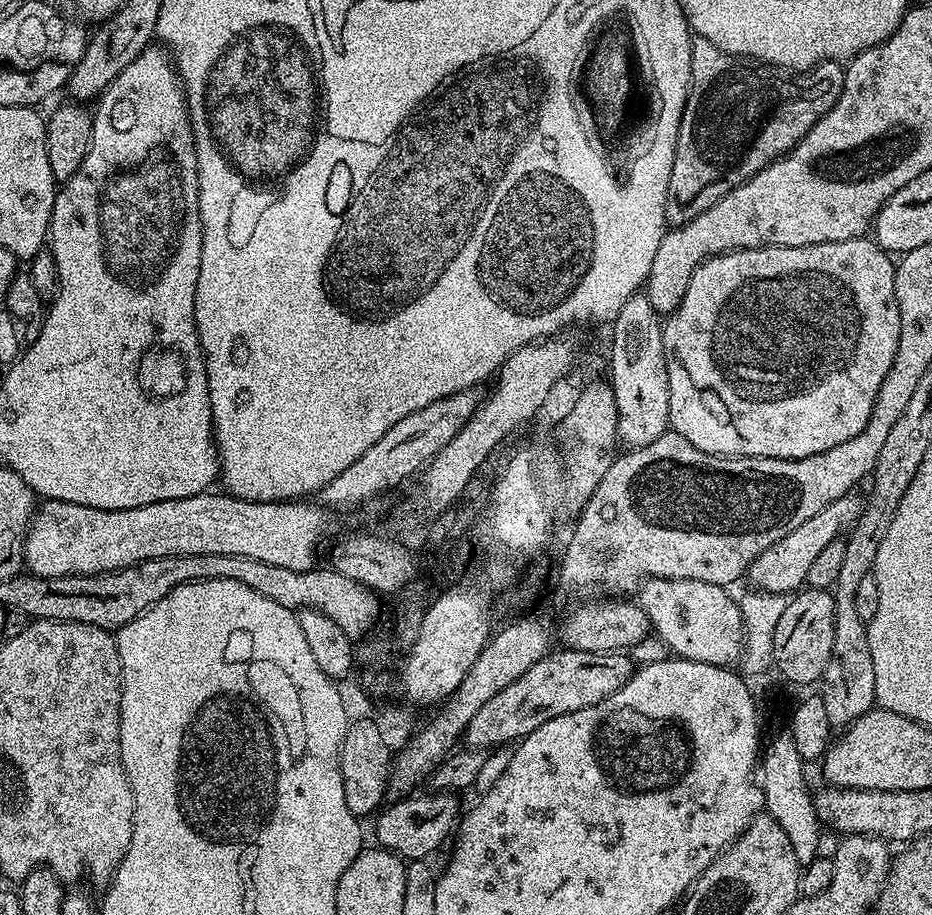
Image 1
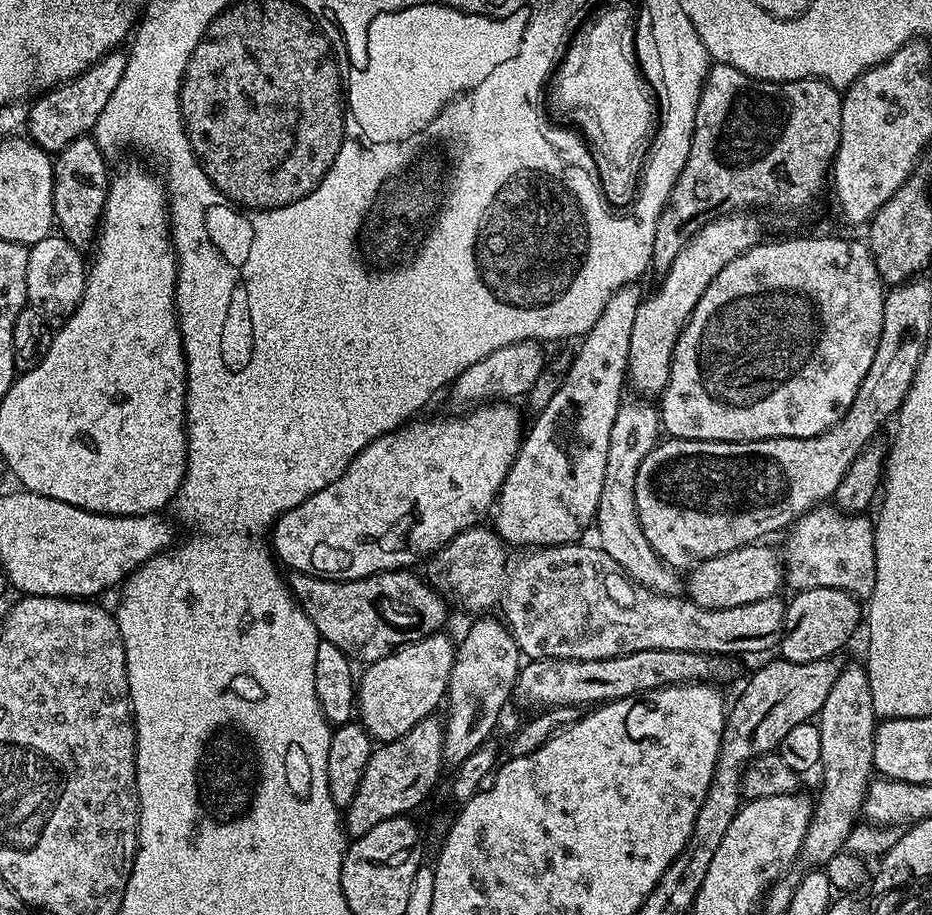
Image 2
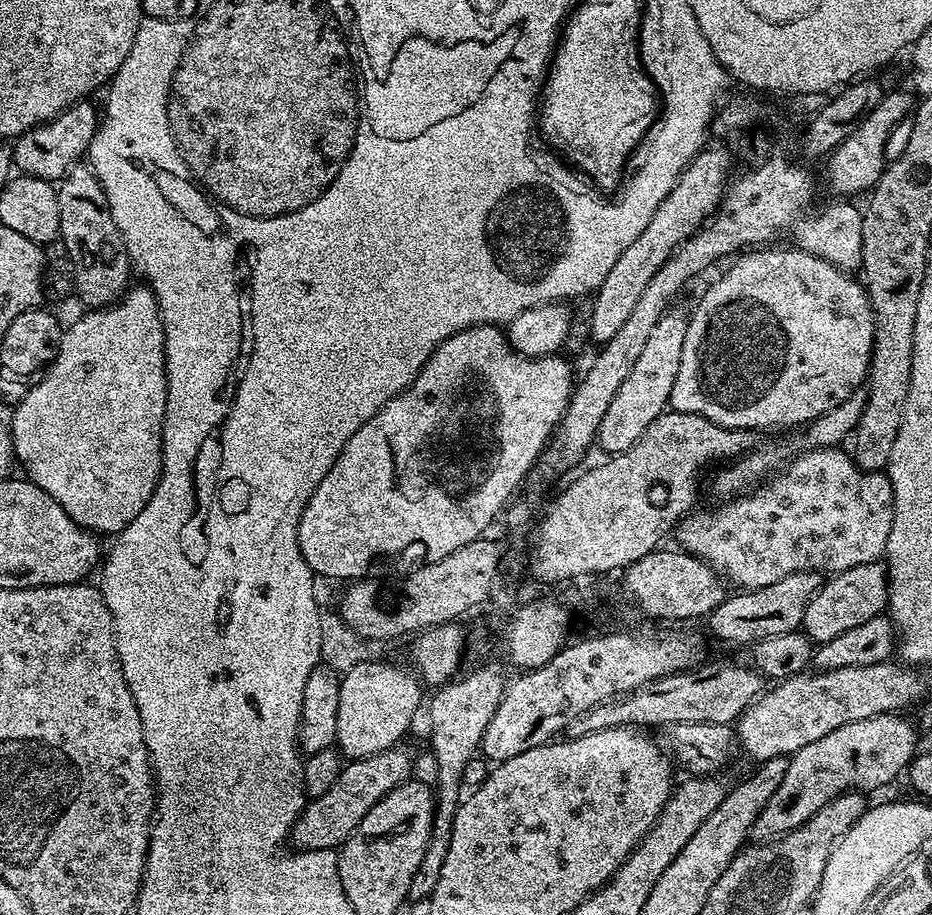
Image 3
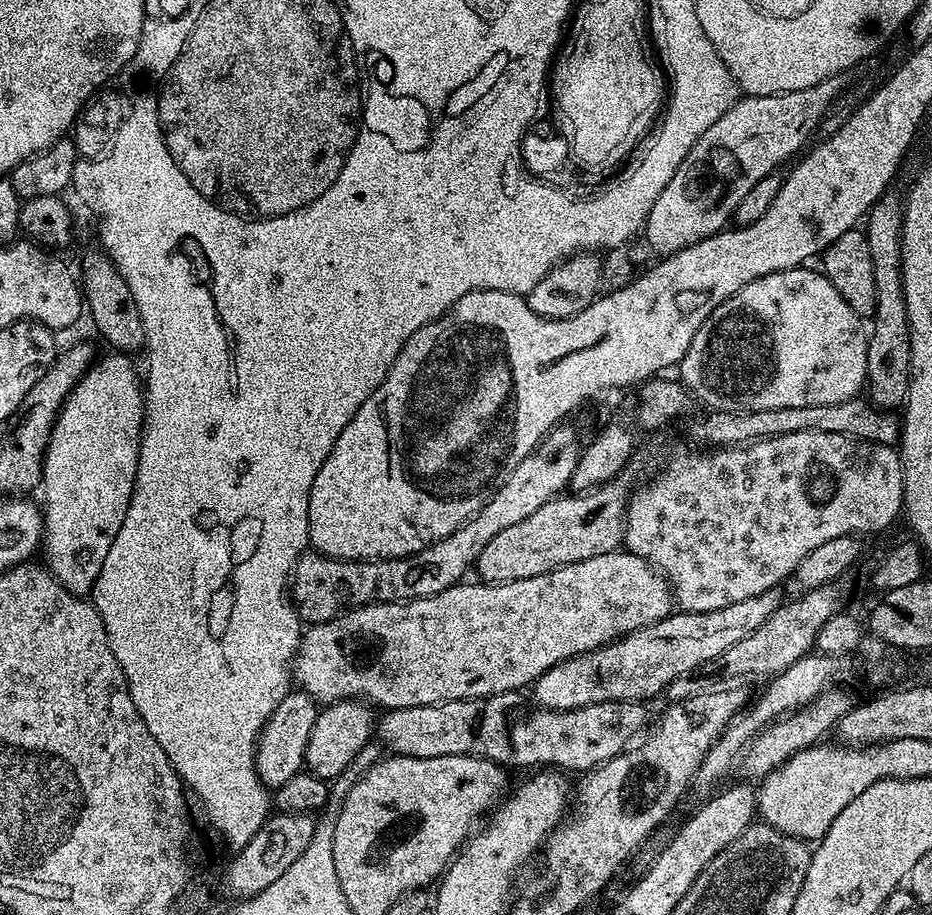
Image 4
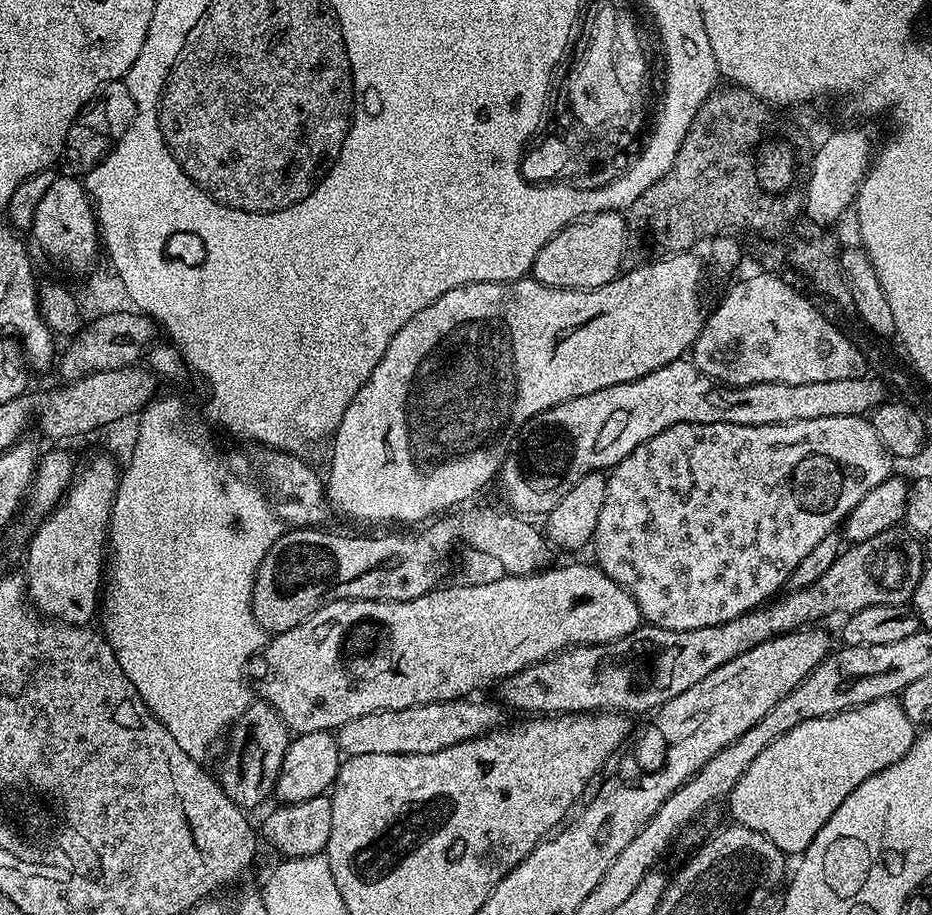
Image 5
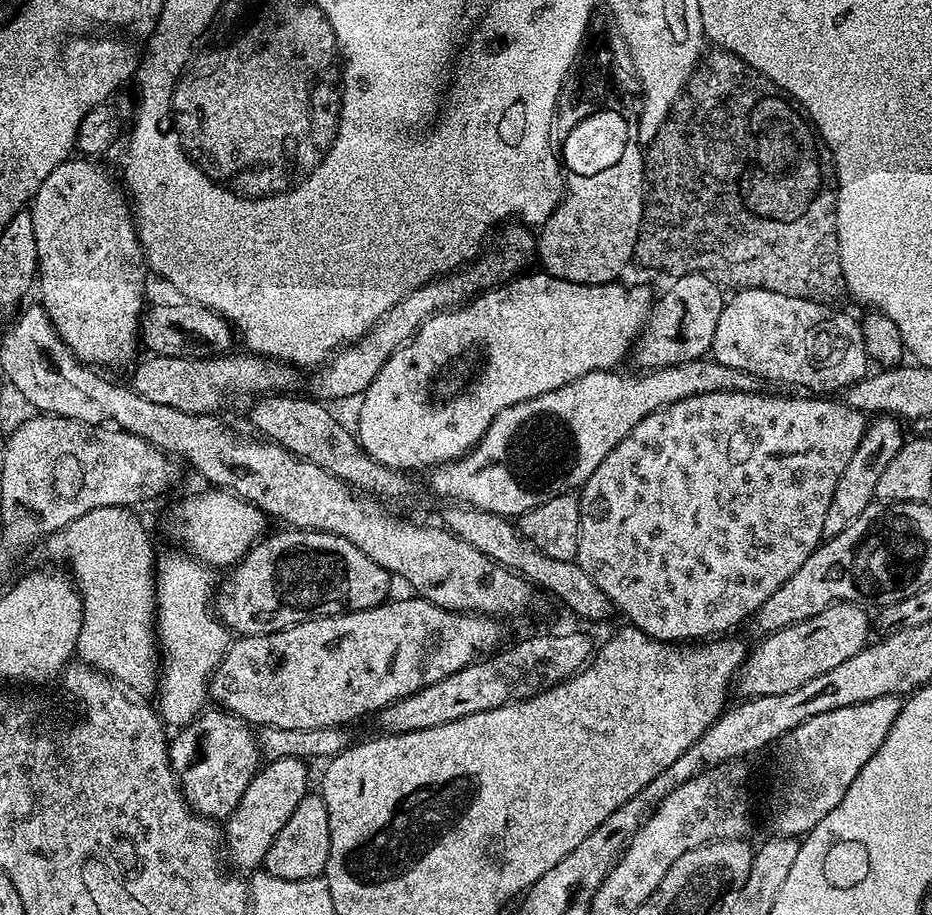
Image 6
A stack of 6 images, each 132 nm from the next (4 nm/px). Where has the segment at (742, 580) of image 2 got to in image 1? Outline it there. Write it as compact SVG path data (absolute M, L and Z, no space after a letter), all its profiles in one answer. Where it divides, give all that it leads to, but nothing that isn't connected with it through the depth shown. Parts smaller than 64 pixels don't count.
M849 494L830 502L826 510L814 514L807 522L802 522L798 530L794 530L786 538L774 542L774 546L767 548L750 565L746 573L746 580L749 580L753 589L762 592L779 592L781 594L792 594L805 587L810 565L834 542L841 534L847 533L864 509L864 500L856 497L856 494Z

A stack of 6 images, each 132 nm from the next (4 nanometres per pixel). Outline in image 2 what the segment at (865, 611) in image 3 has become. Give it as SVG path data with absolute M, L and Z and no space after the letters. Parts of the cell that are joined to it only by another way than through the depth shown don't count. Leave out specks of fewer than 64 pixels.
M805 588L803 590L797 591L795 593L796 597L791 601L787 601L786 607L784 609L784 630L780 633L778 637L778 652L781 657L790 662L818 662L819 660L826 660L837 655L836 651L851 638L856 632L856 627L861 627L862 624L862 604L857 597L853 596L850 592L843 592L837 588Z

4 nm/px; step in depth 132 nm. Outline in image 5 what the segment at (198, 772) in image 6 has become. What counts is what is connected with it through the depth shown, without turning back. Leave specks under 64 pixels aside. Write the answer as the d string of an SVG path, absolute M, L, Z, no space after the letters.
M253 702L232 725L226 736L228 749L224 752L224 765L218 771L218 779L224 793L245 810L256 808L276 790L278 774L282 770L282 758L290 743L290 729L275 708L263 702Z

